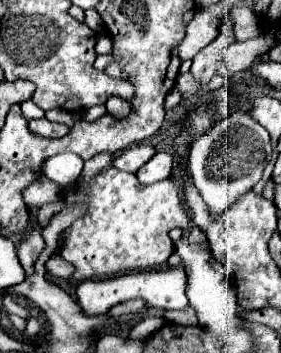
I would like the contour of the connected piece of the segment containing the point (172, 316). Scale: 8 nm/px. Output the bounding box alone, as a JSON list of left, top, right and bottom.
[162,306,198,326]

